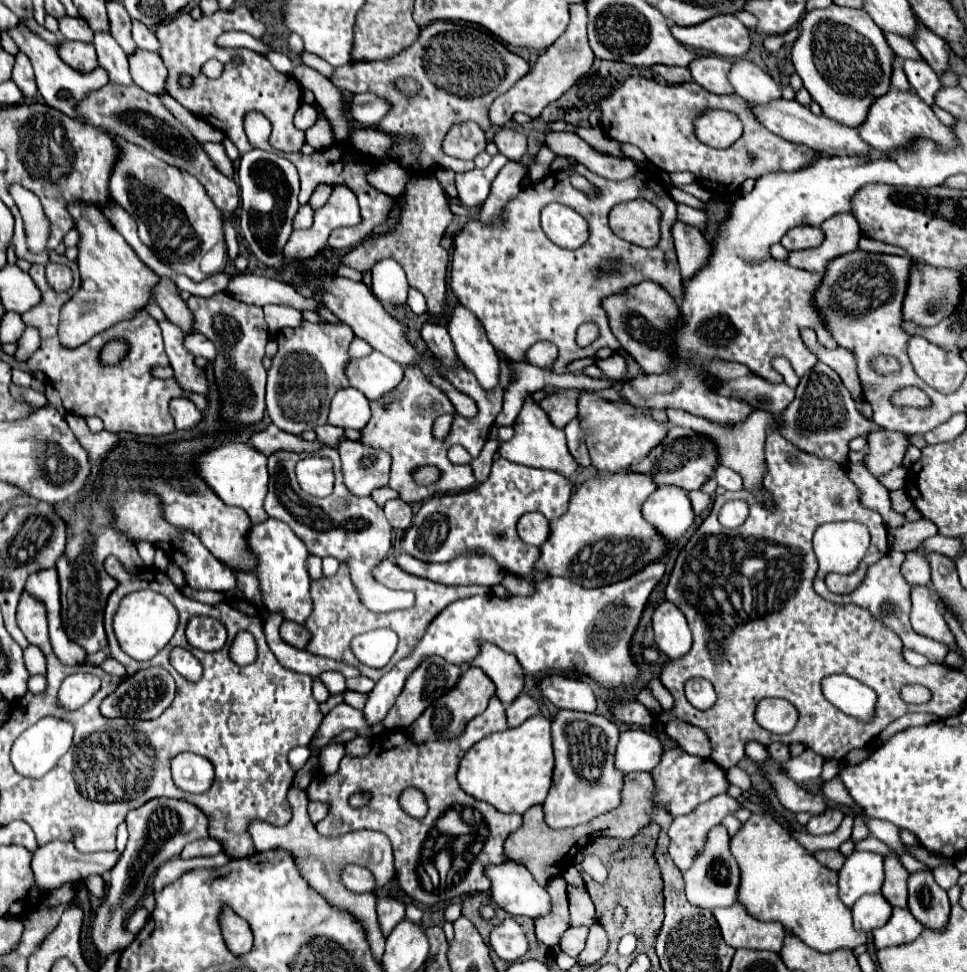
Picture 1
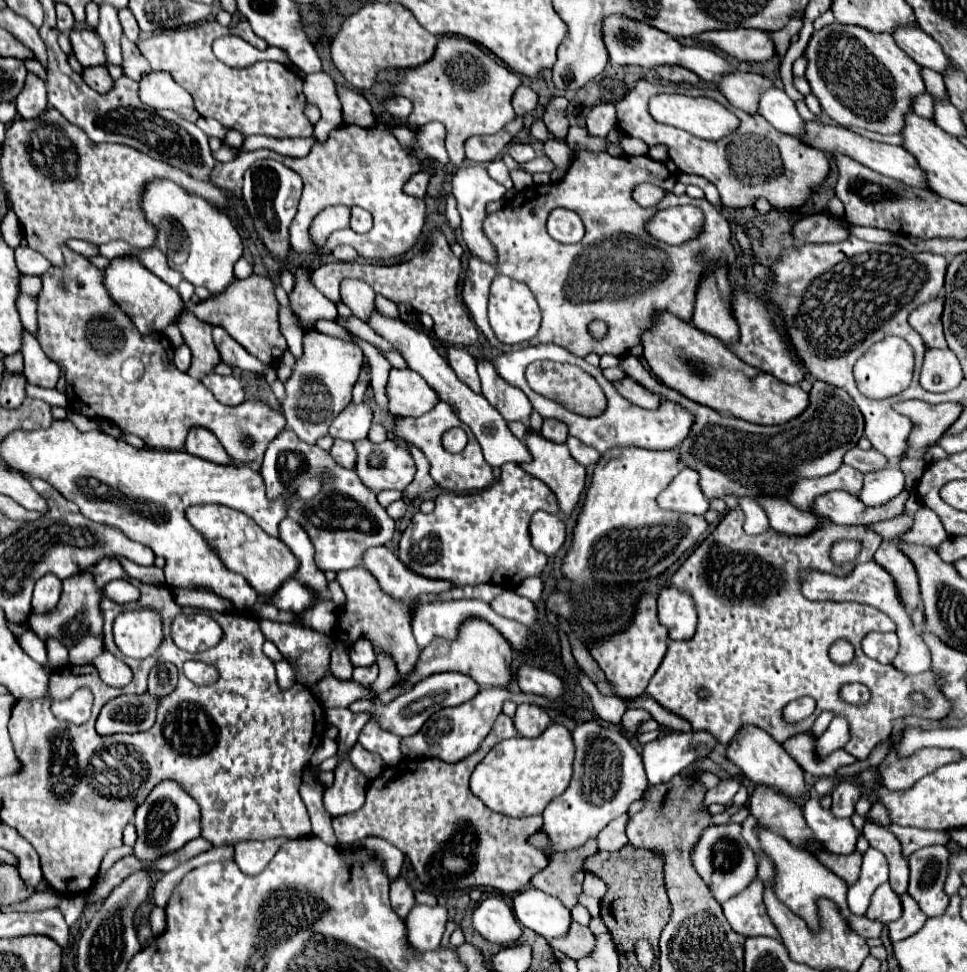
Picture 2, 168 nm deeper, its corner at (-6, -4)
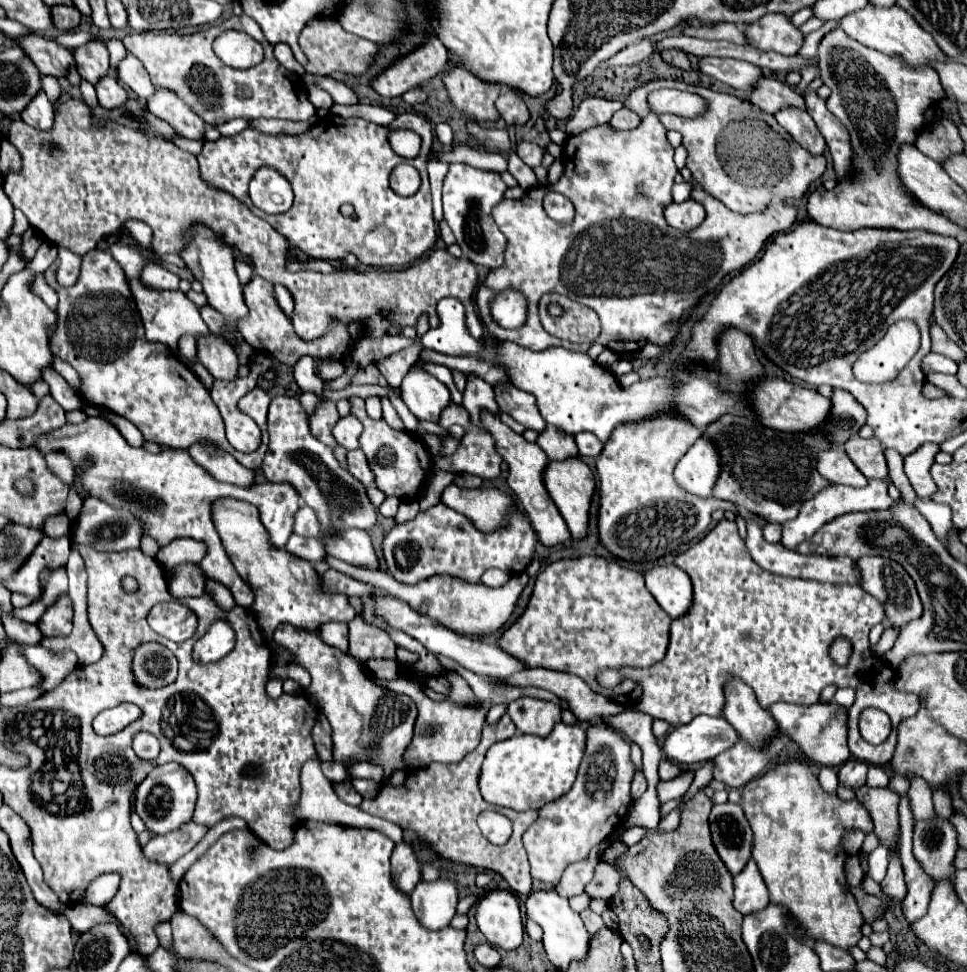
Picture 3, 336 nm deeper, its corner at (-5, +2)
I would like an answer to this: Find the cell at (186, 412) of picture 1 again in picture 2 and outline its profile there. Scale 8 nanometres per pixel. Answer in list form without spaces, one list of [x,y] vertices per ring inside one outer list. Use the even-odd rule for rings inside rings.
[[[202,427],[190,429],[188,439],[186,439],[186,451],[214,463],[230,463],[230,457],[222,449],[218,437],[210,435],[208,429],[202,429]]]

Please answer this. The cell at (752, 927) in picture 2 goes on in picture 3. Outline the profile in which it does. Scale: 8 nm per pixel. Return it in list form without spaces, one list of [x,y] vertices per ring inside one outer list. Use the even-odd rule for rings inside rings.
[[[753,859],[745,865],[741,873],[735,875],[735,899],[733,905],[739,913],[747,915],[759,909],[765,909],[769,903],[769,891],[759,873],[759,867]]]

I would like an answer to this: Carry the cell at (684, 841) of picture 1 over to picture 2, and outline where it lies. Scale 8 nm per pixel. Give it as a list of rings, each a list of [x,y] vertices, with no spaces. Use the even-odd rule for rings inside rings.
[[[722,779],[722,783],[714,789],[708,789],[706,791],[706,797],[704,797],[704,803],[702,803],[702,809],[708,809],[712,803],[720,803],[720,805],[730,805],[736,791],[740,789],[740,779]]]

